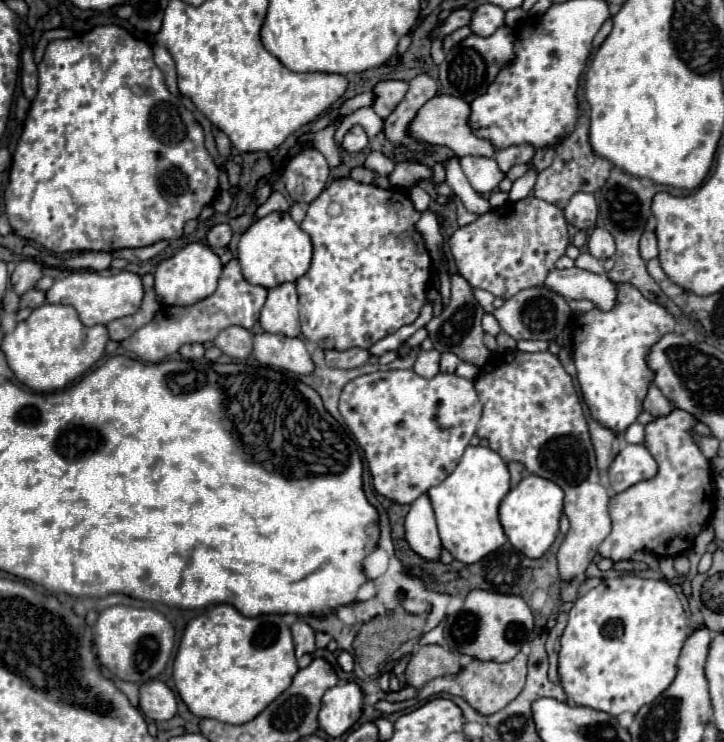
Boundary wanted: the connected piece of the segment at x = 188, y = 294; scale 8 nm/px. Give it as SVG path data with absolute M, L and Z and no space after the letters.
M193 242L181 248L171 258L163 260L155 270L155 294L165 306L193 306L199 300L211 296L217 288L217 278L221 274L221 260L205 244Z

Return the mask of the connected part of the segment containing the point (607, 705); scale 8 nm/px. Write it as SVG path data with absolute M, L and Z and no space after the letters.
M625 574L607 578L577 598L569 610L569 622L561 636L557 674L561 686L575 704L619 716L623 712L637 712L641 706L653 702L671 682L677 672L677 658L687 638L685 612L675 590L661 580L639 578Z

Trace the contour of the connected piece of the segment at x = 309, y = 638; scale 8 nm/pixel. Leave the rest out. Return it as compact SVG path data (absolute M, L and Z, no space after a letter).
M297 620L291 626L291 632L293 632L293 642L295 642L295 654L297 656L315 652L315 632L307 622Z

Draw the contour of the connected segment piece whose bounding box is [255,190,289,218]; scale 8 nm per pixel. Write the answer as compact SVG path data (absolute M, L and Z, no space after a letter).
M273 190L271 196L269 196L269 200L257 208L255 218L263 218L263 216L271 214L273 210L275 210L275 212L287 212L287 210L289 210L289 202L287 202L287 198L285 198L283 194L279 194L277 190Z

